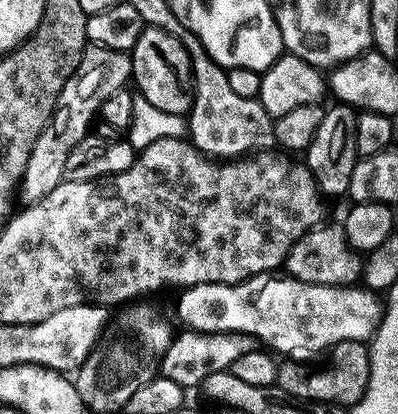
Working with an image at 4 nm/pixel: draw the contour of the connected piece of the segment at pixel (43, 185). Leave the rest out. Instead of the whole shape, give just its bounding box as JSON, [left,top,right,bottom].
[17,46,131,205]

